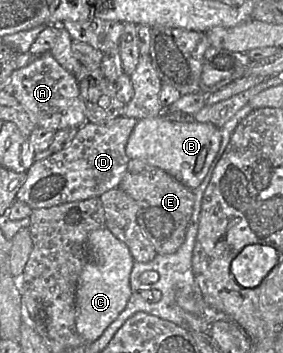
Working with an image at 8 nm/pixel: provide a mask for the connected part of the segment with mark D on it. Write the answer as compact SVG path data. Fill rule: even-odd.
M122 116L105 124L85 122L66 148L32 164L16 200L36 210L99 197L108 190L118 188L130 161L125 147L137 121Z

